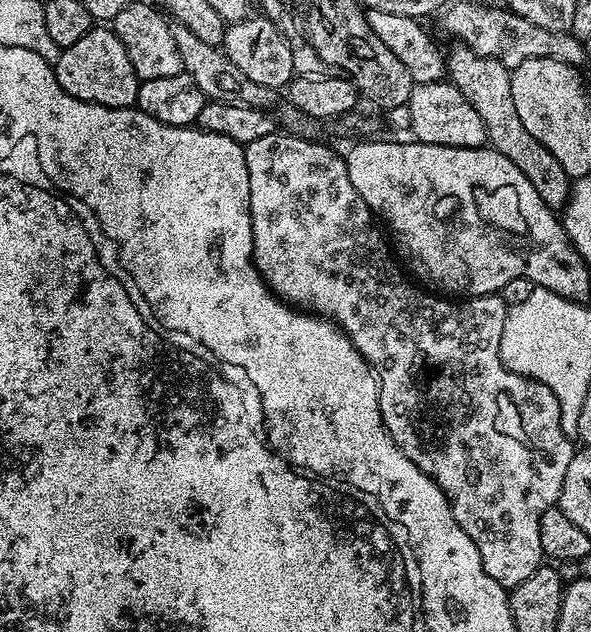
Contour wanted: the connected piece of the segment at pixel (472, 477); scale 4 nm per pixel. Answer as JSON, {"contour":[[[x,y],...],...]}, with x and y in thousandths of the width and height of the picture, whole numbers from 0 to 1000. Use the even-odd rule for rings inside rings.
{"contour":[[[455,217],[423,223],[413,233],[416,267],[423,274],[423,343],[430,369],[426,411],[440,427],[440,437],[472,472],[523,495],[560,505],[575,522],[587,527],[591,540],[602,547],[606,559],[613,559],[616,570],[628,578],[636,601],[643,604],[643,652],[650,677],[660,685],[667,704],[673,704],[673,710],[680,710],[680,717],[687,717],[687,723],[694,723],[694,729],[701,729],[701,736],[707,736],[707,742],[714,742],[714,748],[726,752],[748,774],[748,780],[765,797],[768,824],[775,824],[775,831],[788,837],[788,850],[795,850],[795,856],[809,862],[809,875],[816,881],[822,907],[829,907],[829,913],[836,913],[836,919],[843,919],[843,926],[856,932],[883,926],[883,919],[890,919],[897,907],[909,903],[922,883],[912,848],[912,826],[927,805],[946,797],[951,761],[958,755],[958,741],[971,718],[971,706],[968,707],[966,698],[961,696],[966,695],[963,684],[954,682],[948,671],[944,628],[937,628],[937,622],[931,622],[924,609],[863,587],[849,571],[843,544],[849,540],[849,514],[856,497],[851,473],[792,470],[783,476],[760,476],[712,457],[685,434],[679,418],[667,408],[658,380],[650,380],[636,367],[636,359],[629,354],[629,332],[619,324],[619,318],[613,318],[613,312],[606,312],[606,299],[599,299],[597,290],[592,288],[592,274],[585,274],[582,245],[560,239],[552,228],[541,226],[543,223],[506,217],[474,218]]]}

